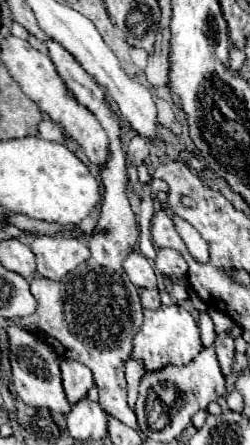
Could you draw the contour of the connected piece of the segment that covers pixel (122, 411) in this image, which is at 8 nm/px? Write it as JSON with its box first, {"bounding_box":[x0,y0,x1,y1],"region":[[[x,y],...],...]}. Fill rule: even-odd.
{"bounding_box":[19,41,143,429],"region":[[[47,41],[49,57],[57,67],[57,73],[73,91],[79,103],[83,103],[101,123],[109,137],[109,159],[99,167],[101,181],[105,187],[101,215],[97,221],[99,231],[87,239],[91,257],[81,263],[75,271],[65,275],[65,281],[51,281],[45,277],[31,281],[31,293],[37,299],[37,311],[21,317],[19,325],[43,341],[47,341],[61,359],[73,359],[87,365],[93,371],[99,403],[115,419],[125,425],[139,429],[133,409],[127,407],[127,383],[125,383],[125,361],[131,355],[131,341],[143,323],[143,307],[139,301],[137,287],[127,279],[121,263],[133,251],[139,231],[135,229],[135,215],[131,211],[127,191],[127,159],[121,143],[121,125],[117,113],[111,109],[105,91],[79,67],[79,61],[55,41]]]}

